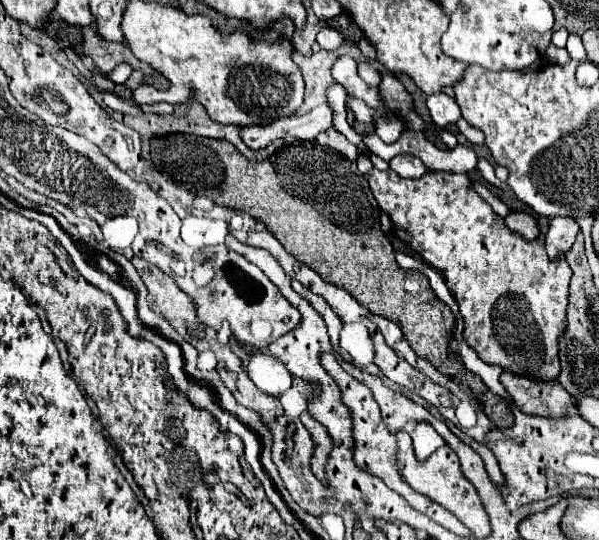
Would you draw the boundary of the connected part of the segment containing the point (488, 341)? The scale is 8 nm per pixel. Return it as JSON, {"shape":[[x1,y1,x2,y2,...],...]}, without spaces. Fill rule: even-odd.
{"shape":[[372,168,370,174,368,174,368,184,370,184,370,190,374,194,374,198,378,200,378,206,380,210,384,210,390,220,392,220,392,228,396,232,396,236,406,242,426,264,434,266,436,270,440,270,446,278,446,286,448,290,452,292,454,300,458,302,458,308,460,308,460,314,462,314,462,320,464,320,464,340,468,342,468,346,472,350,476,350,476,354,488,362,488,364,498,364,500,368,504,370,510,370,514,374,520,374,520,376,528,376,528,378,542,378,542,380,554,380,558,378,560,374,560,364,558,364,558,336,562,334,564,326,566,326,566,306,568,306,568,282,572,278,572,270,568,266,568,262,564,260,564,256,556,256,556,258,550,258,546,248,544,248,544,234,540,234,538,238,534,240,526,240,522,238,520,234,512,232,506,224,504,224,504,218,502,216,496,216,494,210,474,192,470,192,470,178,466,174,454,174,454,172,430,172,430,174,424,174,422,178,416,178,416,180,406,180,398,174,394,174,394,170,376,170]]}

